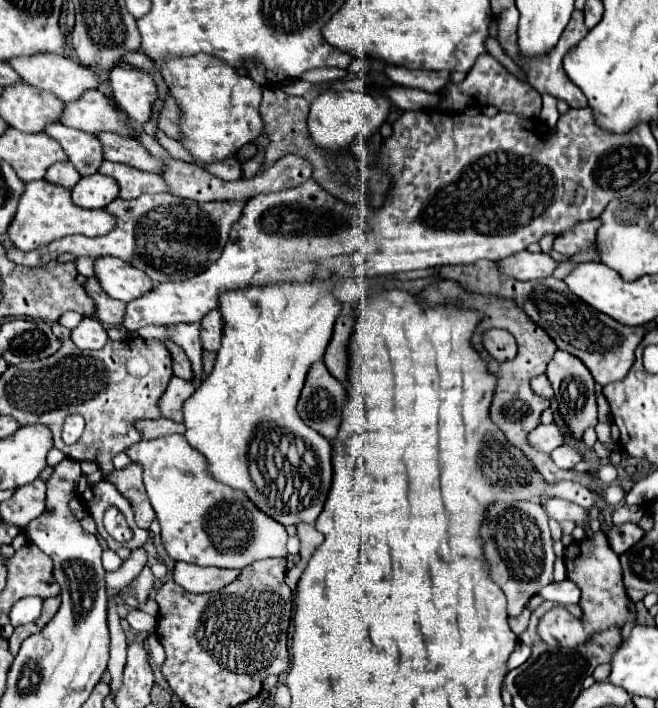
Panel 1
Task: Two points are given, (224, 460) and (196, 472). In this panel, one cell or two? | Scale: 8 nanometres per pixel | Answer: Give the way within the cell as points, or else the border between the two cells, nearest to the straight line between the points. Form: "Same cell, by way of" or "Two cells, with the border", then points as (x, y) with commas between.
Two cells, with the border (183, 435), (186, 442), (207, 460), (207, 473), (215, 481), (222, 482), (223, 485), (231, 486), (236, 490), (241, 490), (241, 493), (245, 494)

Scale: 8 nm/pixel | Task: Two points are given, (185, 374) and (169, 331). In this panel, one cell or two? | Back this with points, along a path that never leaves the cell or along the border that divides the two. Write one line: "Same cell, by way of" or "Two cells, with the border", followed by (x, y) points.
Two cells, with the border (165, 341), (172, 341), (184, 350), (194, 369), (195, 378), (193, 382)

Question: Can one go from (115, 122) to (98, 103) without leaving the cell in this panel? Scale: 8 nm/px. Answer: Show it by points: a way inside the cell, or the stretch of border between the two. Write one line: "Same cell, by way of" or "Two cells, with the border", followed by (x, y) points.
Same cell, by way of (108, 113)

